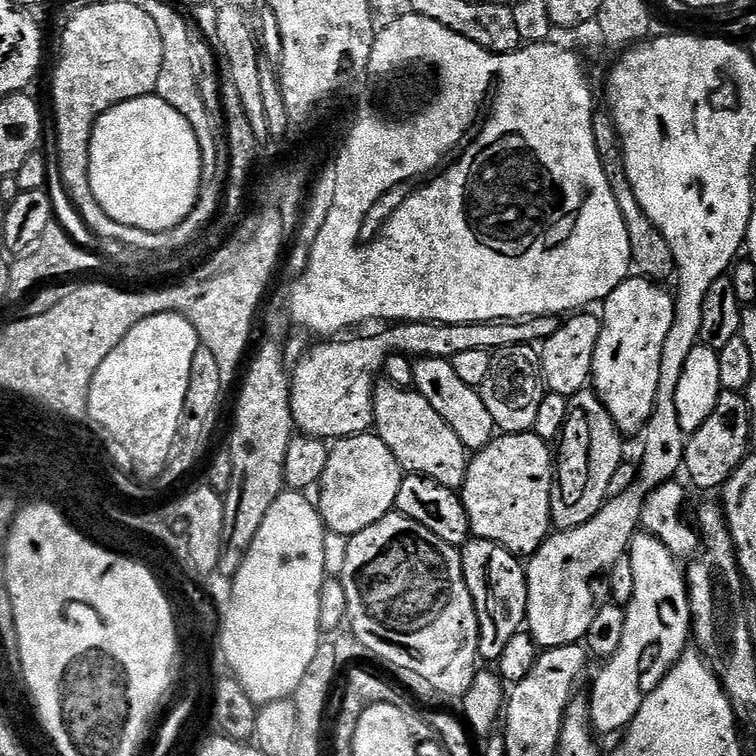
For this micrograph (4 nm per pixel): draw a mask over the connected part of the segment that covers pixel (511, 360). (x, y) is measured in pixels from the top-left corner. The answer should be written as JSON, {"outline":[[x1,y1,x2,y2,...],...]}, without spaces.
{"outline":[[515,344,499,349,490,362,486,382,480,384,478,391,486,410,490,410,490,418,494,418,501,433,533,431,542,395,539,351,530,344]]}

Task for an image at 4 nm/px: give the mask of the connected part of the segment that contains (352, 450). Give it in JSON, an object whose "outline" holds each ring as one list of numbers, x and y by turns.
{"outline":[[346,436,343,440,335,441,318,485,318,507,325,529,351,538,366,530,366,526,374,526,374,522,395,509,398,486,404,477,400,463,380,436]]}

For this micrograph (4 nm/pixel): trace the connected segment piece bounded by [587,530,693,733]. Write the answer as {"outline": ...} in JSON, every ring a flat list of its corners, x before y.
{"outline":[[645,530,632,537,628,556,634,574,634,588,625,611,622,642,617,652,603,661,604,669,592,684,592,696,587,697,588,713,597,733,619,733,627,729,638,710,642,710,642,702,680,661,693,635,688,584,681,561,662,541]]}

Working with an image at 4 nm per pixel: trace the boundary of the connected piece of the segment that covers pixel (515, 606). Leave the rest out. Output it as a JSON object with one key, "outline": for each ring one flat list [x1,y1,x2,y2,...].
{"outline":[[469,539,460,552,464,581,474,598,480,627,479,659,499,661,510,638,525,627,528,619,528,574,525,565,512,553,489,540]]}

